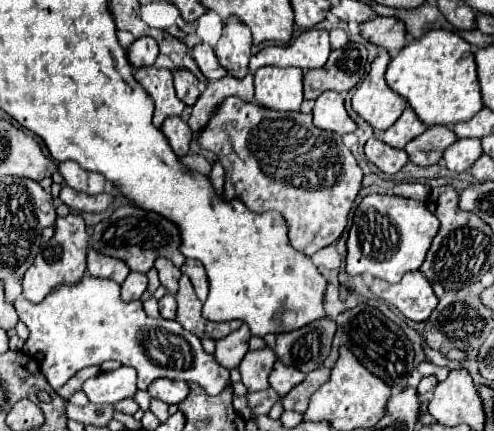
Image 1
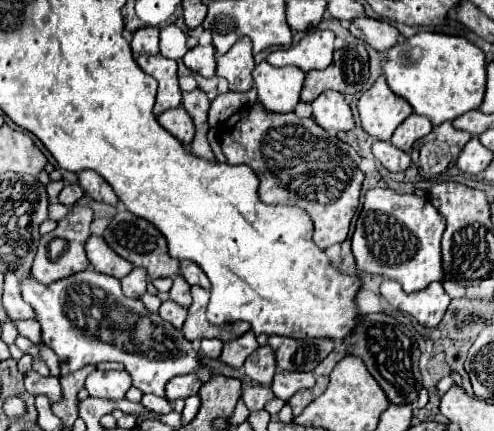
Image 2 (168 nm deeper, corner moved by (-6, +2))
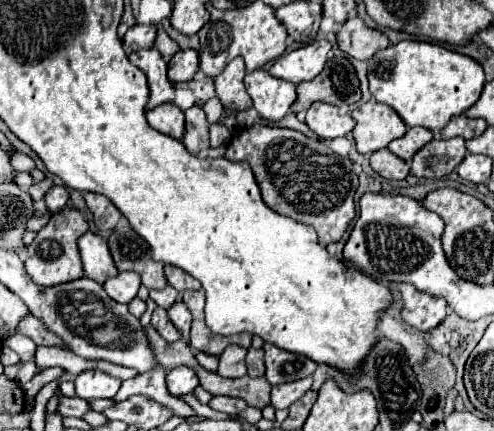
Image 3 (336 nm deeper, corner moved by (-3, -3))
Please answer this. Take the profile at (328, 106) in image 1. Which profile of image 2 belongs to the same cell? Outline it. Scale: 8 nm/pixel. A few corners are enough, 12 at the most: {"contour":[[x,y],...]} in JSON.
{"contour":[[324,91],[312,117],[326,131],[354,129],[342,93]]}

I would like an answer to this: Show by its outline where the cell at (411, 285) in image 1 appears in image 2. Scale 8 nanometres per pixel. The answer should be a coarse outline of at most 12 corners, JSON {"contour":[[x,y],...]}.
{"contour":[[384,279],[380,295],[424,327],[436,327],[450,303],[442,283],[404,293]]}

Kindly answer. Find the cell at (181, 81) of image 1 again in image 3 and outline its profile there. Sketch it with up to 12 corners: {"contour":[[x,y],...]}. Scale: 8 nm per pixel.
{"contour":[[203,108],[185,112],[181,142],[195,156],[209,148]]}

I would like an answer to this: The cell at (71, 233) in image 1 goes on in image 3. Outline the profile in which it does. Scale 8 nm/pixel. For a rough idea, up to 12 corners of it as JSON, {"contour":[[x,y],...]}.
{"contour":[[75,208],[53,214],[27,248],[25,270],[41,286],[83,276]]}

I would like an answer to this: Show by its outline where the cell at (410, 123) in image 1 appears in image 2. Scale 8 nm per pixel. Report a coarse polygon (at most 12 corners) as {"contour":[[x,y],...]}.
{"contour":[[412,113],[396,127],[390,143],[410,153],[432,131],[426,117]]}

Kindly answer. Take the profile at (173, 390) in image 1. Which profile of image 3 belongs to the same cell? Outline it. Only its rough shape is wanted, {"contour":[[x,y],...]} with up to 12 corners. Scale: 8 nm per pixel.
{"contour":[[173,368],[167,390],[173,396],[193,392],[199,386],[195,370]]}

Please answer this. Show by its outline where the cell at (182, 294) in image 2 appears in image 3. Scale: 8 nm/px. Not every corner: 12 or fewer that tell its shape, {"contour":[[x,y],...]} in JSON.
{"contour":[[181,300],[169,310],[169,318],[189,344],[191,312]]}

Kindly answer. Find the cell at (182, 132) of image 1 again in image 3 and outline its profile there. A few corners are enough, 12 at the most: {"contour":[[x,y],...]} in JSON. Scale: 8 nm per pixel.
{"contour":[[171,102],[147,110],[147,122],[181,140],[185,118]]}

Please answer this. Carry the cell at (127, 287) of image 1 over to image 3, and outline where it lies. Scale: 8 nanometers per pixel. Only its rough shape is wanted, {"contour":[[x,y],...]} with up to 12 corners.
{"contour":[[119,272],[103,284],[109,298],[129,304],[141,280],[135,272]]}

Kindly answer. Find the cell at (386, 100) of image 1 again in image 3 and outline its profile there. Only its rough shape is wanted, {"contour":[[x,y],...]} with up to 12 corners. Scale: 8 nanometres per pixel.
{"contour":[[369,100],[353,112],[355,148],[369,156],[401,138],[407,126]]}

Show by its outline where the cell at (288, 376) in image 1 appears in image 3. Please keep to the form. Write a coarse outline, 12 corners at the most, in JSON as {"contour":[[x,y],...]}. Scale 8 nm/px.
{"contour":[[301,378],[271,388],[273,408],[289,408],[313,384]]}

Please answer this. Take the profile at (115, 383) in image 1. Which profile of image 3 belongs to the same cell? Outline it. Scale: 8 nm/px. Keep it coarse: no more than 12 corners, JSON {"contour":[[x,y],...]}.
{"contour":[[85,370],[75,378],[75,392],[83,400],[113,398],[121,380]]}

